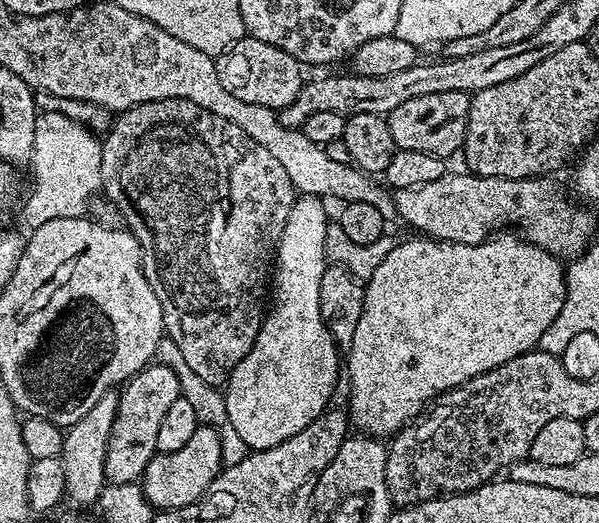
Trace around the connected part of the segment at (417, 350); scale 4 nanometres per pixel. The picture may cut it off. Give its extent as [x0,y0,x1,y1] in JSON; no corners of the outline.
[345,232,567,439]

